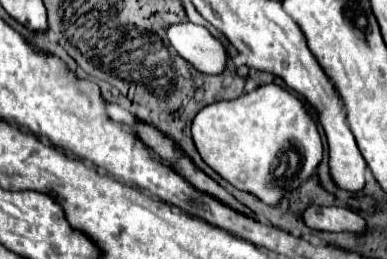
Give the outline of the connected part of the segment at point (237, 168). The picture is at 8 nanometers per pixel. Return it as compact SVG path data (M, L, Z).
M265 84L235 100L221 100L205 106L193 118L191 138L195 142L195 148L199 150L199 156L213 172L217 172L237 190L257 196L267 206L277 206L287 192L299 188L303 180L311 178L323 158L317 122L313 120L307 104L297 94L291 94L277 84Z

